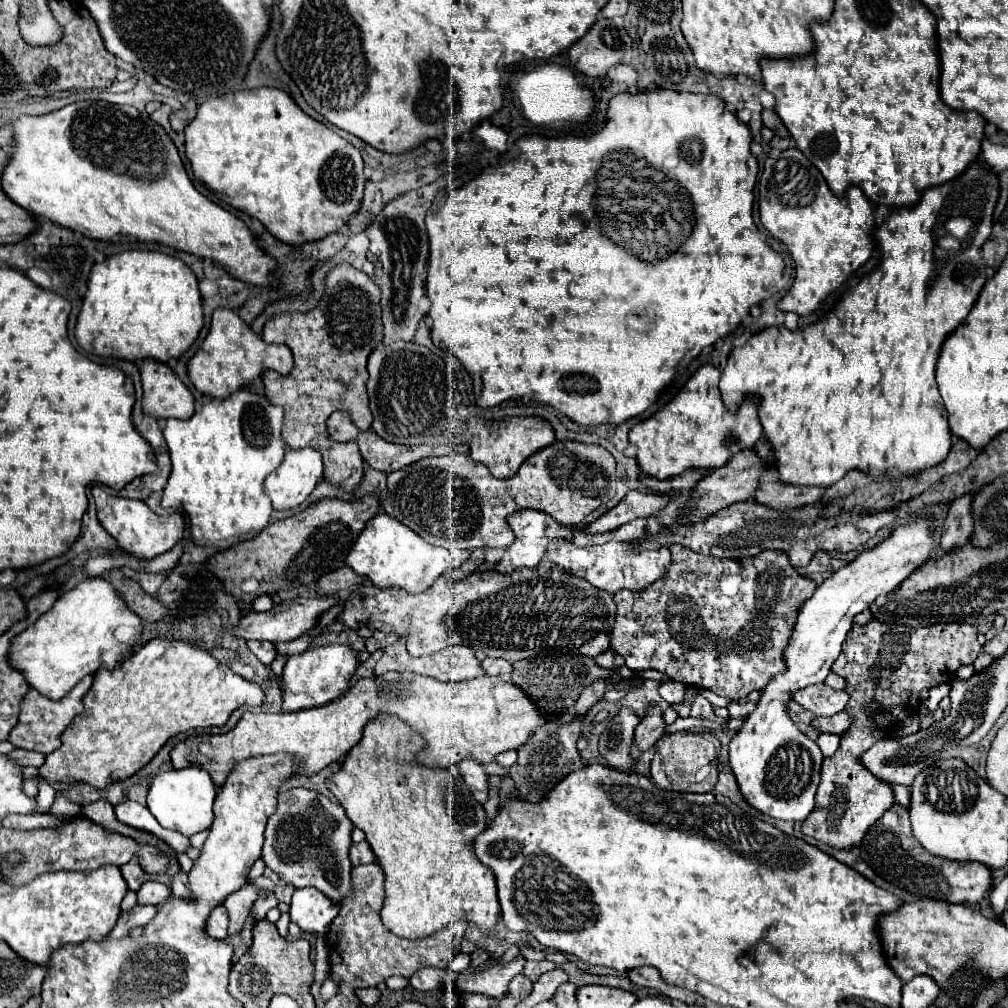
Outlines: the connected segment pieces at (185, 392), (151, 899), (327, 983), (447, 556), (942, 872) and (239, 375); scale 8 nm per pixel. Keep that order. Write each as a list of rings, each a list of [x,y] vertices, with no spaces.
[[[144,360],[142,376],[142,410],[154,418],[190,418],[194,414],[194,396],[186,384],[170,370],[168,364]]]
[[[148,880],[138,890],[138,904],[154,904],[156,906],[156,904],[168,900],[170,896],[172,896],[172,892],[166,884],[156,882],[156,880]]]
[[[328,974],[326,980],[324,980],[324,984],[322,984],[322,990],[320,990],[322,998],[324,998],[324,1000],[332,998],[332,996],[336,994],[336,990],[338,990],[338,980],[336,980],[332,974]]]
[[[378,514],[370,520],[364,532],[358,536],[352,552],[346,558],[346,564],[360,576],[368,576],[378,588],[398,586],[408,592],[424,592],[432,586],[436,578],[446,574],[452,568],[460,568],[470,558],[470,550],[448,550],[428,544],[420,534],[412,532],[408,526],[400,524],[388,514]]]
[[[892,804],[866,832],[860,844],[862,860],[888,884],[898,886],[900,898],[904,902],[914,902],[916,898],[944,900],[950,904],[978,904],[986,892],[992,888],[992,872],[984,864],[976,862],[952,862],[928,854],[918,840],[912,836],[908,808]]]
[[[216,308],[212,314],[208,336],[188,362],[188,376],[202,394],[214,398],[226,398],[232,392],[246,386],[248,382],[252,382],[268,368],[280,374],[288,374],[292,370],[290,348],[284,344],[264,342],[258,334],[250,330],[248,324],[244,324],[244,320],[240,320],[240,316],[236,316],[236,312],[232,312],[230,308]]]

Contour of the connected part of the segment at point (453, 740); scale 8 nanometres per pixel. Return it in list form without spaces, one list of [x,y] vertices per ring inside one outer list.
[[[388,672],[380,678],[358,680],[340,698],[318,708],[278,714],[244,712],[230,732],[188,738],[174,746],[170,758],[176,770],[190,766],[204,768],[218,788],[224,786],[228,774],[240,760],[276,752],[294,756],[298,776],[314,776],[332,762],[342,762],[350,748],[362,738],[364,726],[376,720],[376,714],[394,714],[424,738],[424,748],[416,756],[416,762],[428,768],[454,766],[466,758],[488,764],[504,750],[518,750],[532,732],[546,722],[544,714],[520,688],[498,676],[444,684],[412,672]]]

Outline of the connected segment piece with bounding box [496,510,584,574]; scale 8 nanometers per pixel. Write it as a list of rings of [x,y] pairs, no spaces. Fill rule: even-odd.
[[[520,510],[520,512],[514,512],[512,516],[508,516],[508,524],[512,528],[512,532],[516,534],[516,540],[514,544],[506,550],[506,554],[502,556],[502,560],[496,564],[496,572],[502,572],[502,574],[508,574],[508,572],[514,572],[516,568],[536,568],[536,564],[540,562],[540,558],[546,554],[546,546],[552,538],[566,538],[566,540],[574,540],[584,536],[582,532],[576,532],[574,526],[562,526],[562,524],[556,524],[556,520],[552,520],[552,516],[544,516],[544,512],[536,512],[536,510]]]

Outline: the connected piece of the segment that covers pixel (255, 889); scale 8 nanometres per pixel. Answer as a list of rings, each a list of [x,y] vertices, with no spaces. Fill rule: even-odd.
[[[246,884],[244,888],[240,888],[238,892],[234,892],[232,896],[228,896],[228,898],[224,900],[224,906],[226,906],[228,914],[230,914],[230,928],[228,928],[230,934],[236,934],[236,932],[242,930],[246,918],[250,916],[250,910],[252,910],[254,902],[258,900],[258,896],[260,896],[262,892],[274,894],[272,890],[260,888],[260,886],[256,886],[256,884]]]

